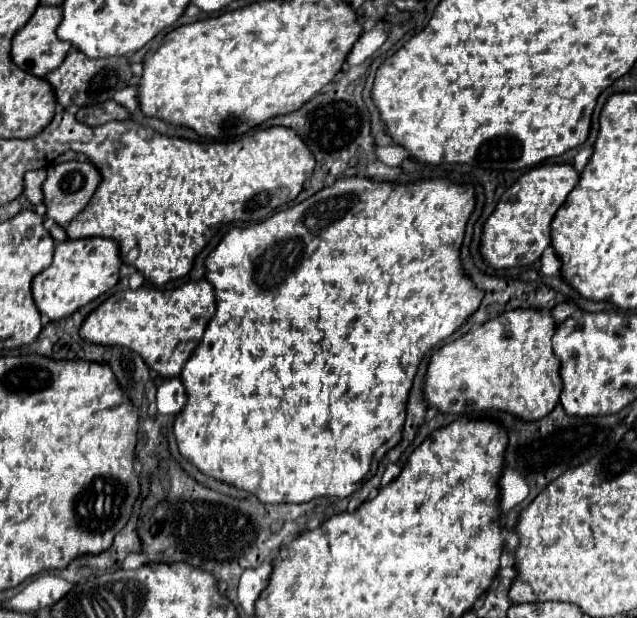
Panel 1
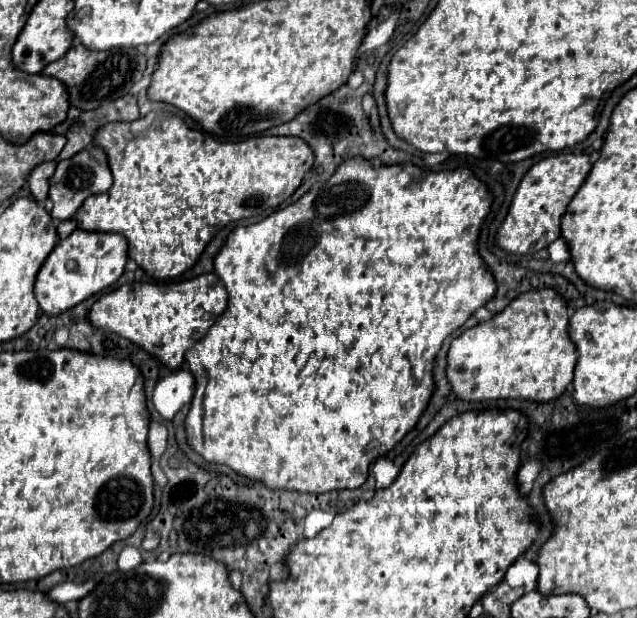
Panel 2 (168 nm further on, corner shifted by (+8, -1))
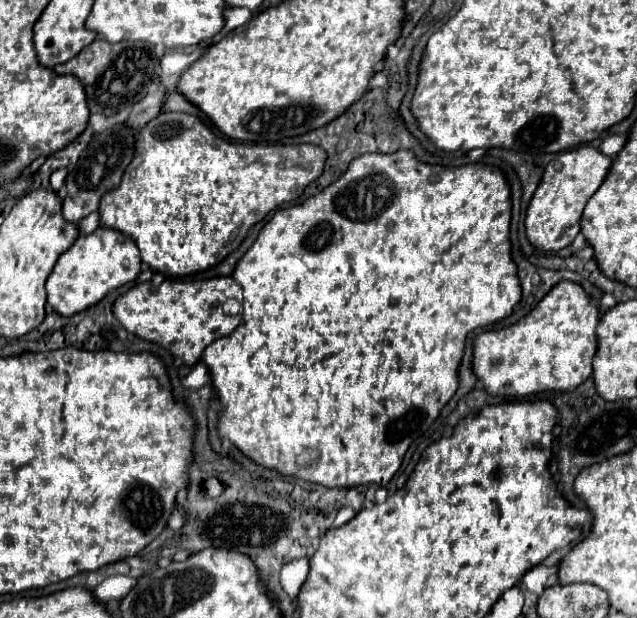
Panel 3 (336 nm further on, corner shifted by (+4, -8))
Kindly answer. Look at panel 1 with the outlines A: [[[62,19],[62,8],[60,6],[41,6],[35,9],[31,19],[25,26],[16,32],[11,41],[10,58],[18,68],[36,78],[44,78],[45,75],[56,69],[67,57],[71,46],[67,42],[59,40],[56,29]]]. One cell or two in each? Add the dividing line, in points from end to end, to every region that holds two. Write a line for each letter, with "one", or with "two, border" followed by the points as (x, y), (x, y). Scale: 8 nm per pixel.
A: one

